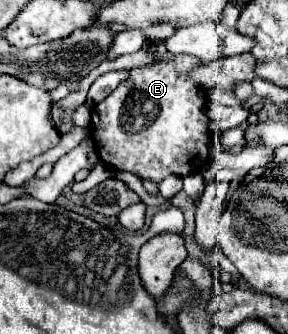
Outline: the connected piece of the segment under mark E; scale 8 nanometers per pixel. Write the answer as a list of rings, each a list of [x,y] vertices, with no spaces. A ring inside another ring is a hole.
[[[158,41],[150,45],[150,51],[156,51],[162,55],[160,63],[132,69],[130,77],[120,83],[110,97],[106,97],[102,103],[94,105],[92,109],[92,125],[90,135],[96,143],[96,151],[100,159],[110,165],[116,171],[130,171],[140,179],[152,179],[154,183],[160,183],[168,175],[190,175],[200,169],[200,165],[208,159],[208,115],[206,115],[206,99],[198,85],[194,85],[186,73],[200,65],[194,55],[170,55],[164,47],[164,41]]]

